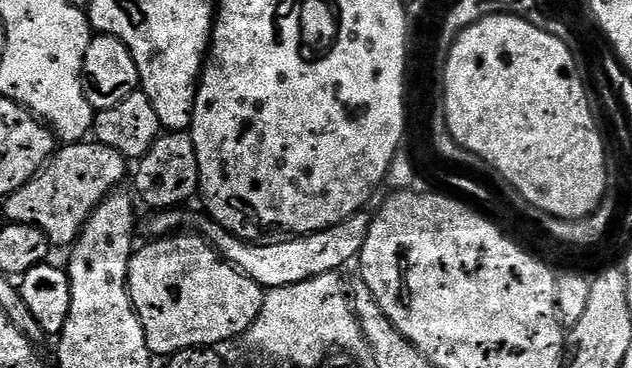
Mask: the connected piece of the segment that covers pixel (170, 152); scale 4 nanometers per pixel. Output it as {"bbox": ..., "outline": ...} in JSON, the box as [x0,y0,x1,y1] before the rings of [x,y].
{"bbox":[133,132,199,211],"outline":[[[163,132],[152,144],[148,153],[137,159],[138,171],[133,171],[133,193],[138,193],[137,201],[151,206],[151,211],[173,210],[181,207],[190,197],[199,193],[198,188],[198,161],[196,160],[196,144],[192,144],[189,133]]]}

